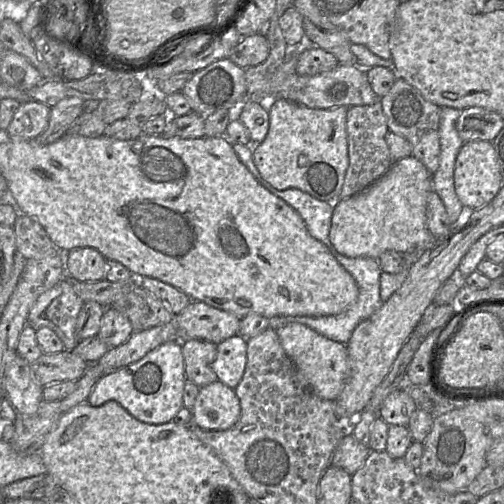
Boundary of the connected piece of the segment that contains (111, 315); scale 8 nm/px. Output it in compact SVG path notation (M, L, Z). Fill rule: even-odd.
M105 307L98 336L109 348L127 341L133 334L132 325L126 315L113 307Z

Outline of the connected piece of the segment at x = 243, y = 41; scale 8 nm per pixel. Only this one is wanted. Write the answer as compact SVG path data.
M263 33L242 37L228 59L246 69L263 63L269 55L269 42Z

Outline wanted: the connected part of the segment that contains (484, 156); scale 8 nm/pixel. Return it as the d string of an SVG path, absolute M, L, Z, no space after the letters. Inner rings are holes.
M472 140L464 142L455 161L454 188L457 197L471 211L489 203L503 185L501 171L494 147L490 141Z

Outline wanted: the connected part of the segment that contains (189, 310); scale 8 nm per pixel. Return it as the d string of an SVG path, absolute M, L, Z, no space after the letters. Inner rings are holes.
M191 301L183 311L174 315L173 321L180 342L201 339L218 345L239 335L240 318L200 301Z

